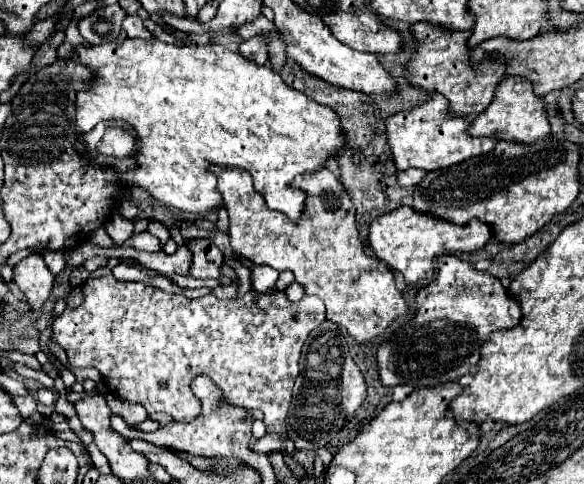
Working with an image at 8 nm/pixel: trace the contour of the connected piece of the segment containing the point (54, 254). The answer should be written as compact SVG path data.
M46 250L43 253L43 258L47 268L54 276L59 274L66 266L62 251Z

